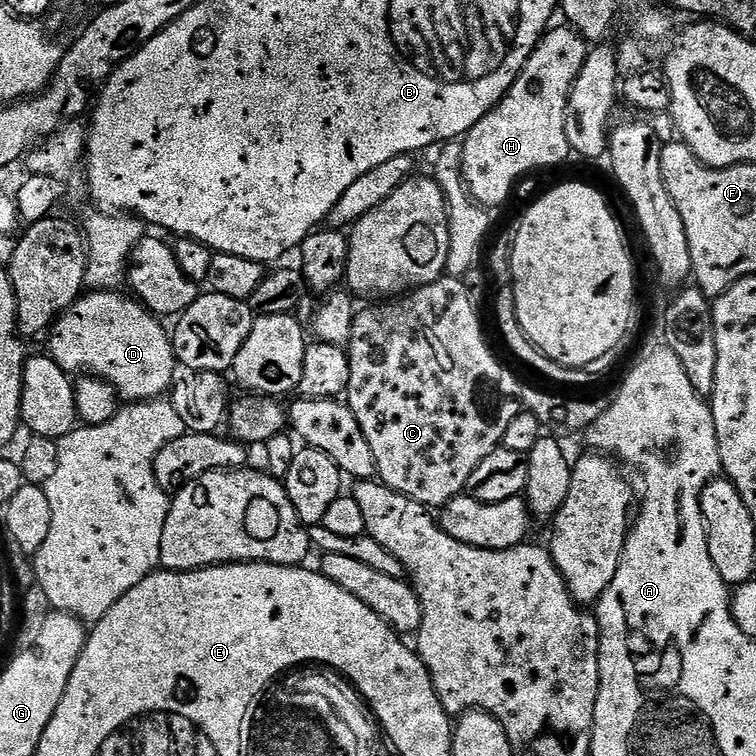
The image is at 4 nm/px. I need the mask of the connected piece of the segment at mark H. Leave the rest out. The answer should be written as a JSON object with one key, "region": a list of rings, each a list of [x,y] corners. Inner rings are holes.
{"region":[[[571,26],[564,28],[549,27],[540,37],[540,43],[530,54],[518,78],[510,86],[510,90],[500,102],[483,116],[463,137],[464,161],[460,169],[464,175],[464,184],[468,193],[489,210],[496,210],[512,196],[512,187],[519,176],[532,172],[535,168],[552,168],[570,156],[572,147],[566,138],[566,106],[570,98],[570,90],[586,62],[590,48],[583,36]]]}

